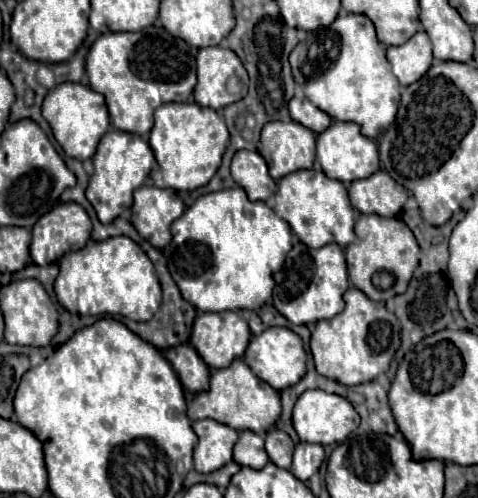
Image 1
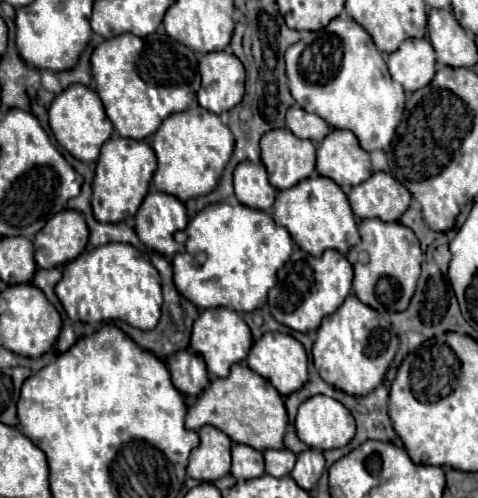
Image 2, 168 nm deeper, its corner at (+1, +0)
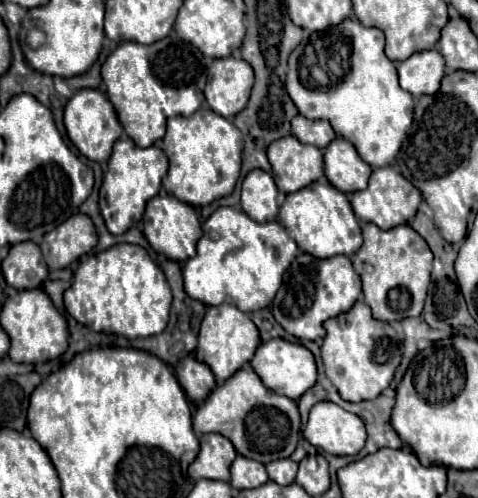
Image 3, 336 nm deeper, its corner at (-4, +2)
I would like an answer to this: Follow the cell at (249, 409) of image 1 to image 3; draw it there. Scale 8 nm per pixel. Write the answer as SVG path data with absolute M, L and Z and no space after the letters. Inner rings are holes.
M249 367L235 371L223 385L215 387L207 401L203 401L193 415L193 429L197 435L211 431L223 433L235 445L237 453L259 463L271 463L279 457L289 457L297 447L299 427L301 417L295 401L269 391L259 375Z

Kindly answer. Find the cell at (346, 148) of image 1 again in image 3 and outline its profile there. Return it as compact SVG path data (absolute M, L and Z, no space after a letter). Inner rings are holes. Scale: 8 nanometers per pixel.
M335 137L325 149L325 175L343 193L367 189L371 167L365 163L355 145L343 137Z

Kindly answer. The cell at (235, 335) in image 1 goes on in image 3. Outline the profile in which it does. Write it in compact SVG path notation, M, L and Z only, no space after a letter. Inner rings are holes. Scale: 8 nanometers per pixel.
M217 305L209 307L203 317L195 357L211 367L217 383L223 383L227 381L227 377L231 377L231 373L235 373L235 369L241 369L245 363L251 361L259 343L259 331L245 313L241 313L233 305Z

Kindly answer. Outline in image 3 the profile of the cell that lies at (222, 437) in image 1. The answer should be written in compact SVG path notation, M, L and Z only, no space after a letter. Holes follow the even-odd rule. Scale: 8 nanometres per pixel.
M221 433L201 435L201 451L189 467L193 479L219 479L229 481L231 463L235 459L235 447Z

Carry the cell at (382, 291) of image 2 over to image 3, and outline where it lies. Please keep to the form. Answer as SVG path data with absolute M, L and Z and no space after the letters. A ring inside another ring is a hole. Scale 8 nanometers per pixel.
M367 223L363 227L365 243L351 257L355 271L363 281L363 297L373 309L375 317L381 321L401 321L405 317L417 317L423 311L423 301L427 295L429 273L433 253L425 239L409 225L397 225L393 229L379 229Z

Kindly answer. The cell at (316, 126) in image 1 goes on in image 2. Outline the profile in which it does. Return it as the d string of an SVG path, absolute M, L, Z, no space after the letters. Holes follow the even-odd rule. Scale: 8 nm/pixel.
M290 107L286 113L286 127L300 139L310 139L312 143L320 143L328 133L330 127L318 115L306 113L300 107Z

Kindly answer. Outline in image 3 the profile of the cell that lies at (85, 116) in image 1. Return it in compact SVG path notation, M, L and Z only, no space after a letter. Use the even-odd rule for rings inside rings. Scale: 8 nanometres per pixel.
M79 89L79 91L75 91L75 95L65 105L63 123L65 123L65 129L67 129L67 137L79 149L79 153L85 155L87 159L99 161L99 163L109 159L113 143L123 133L123 129L121 129L121 125L115 117L113 105L107 101L105 93L99 91L99 89Z

